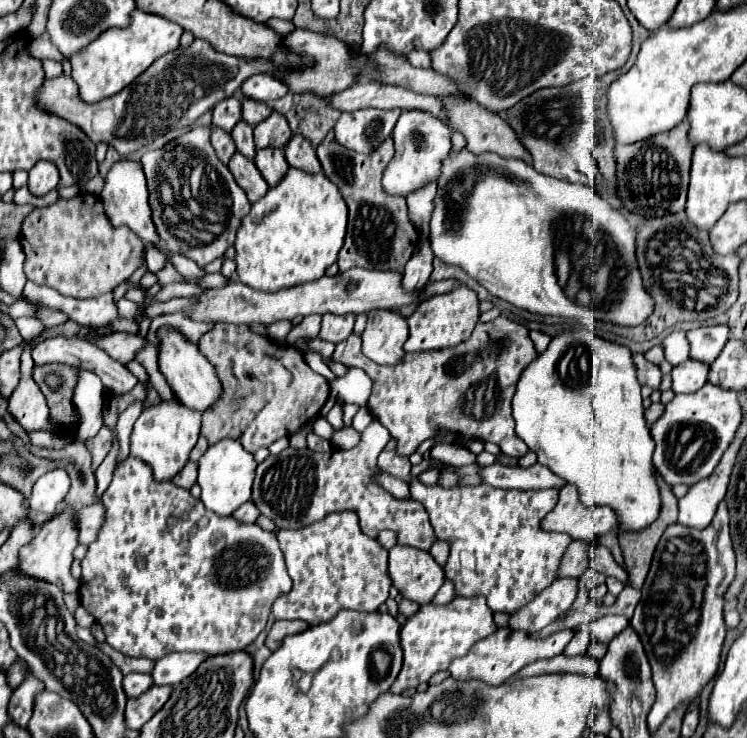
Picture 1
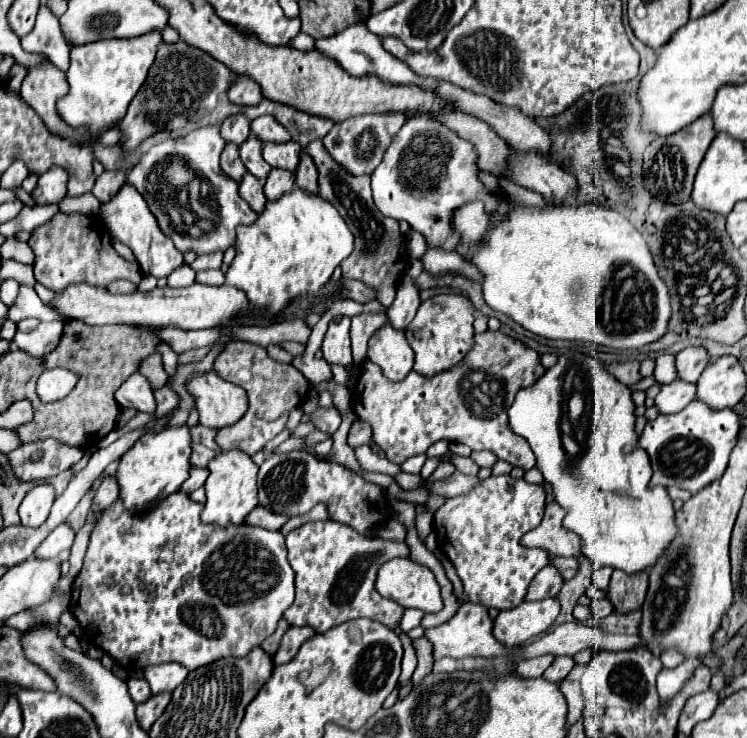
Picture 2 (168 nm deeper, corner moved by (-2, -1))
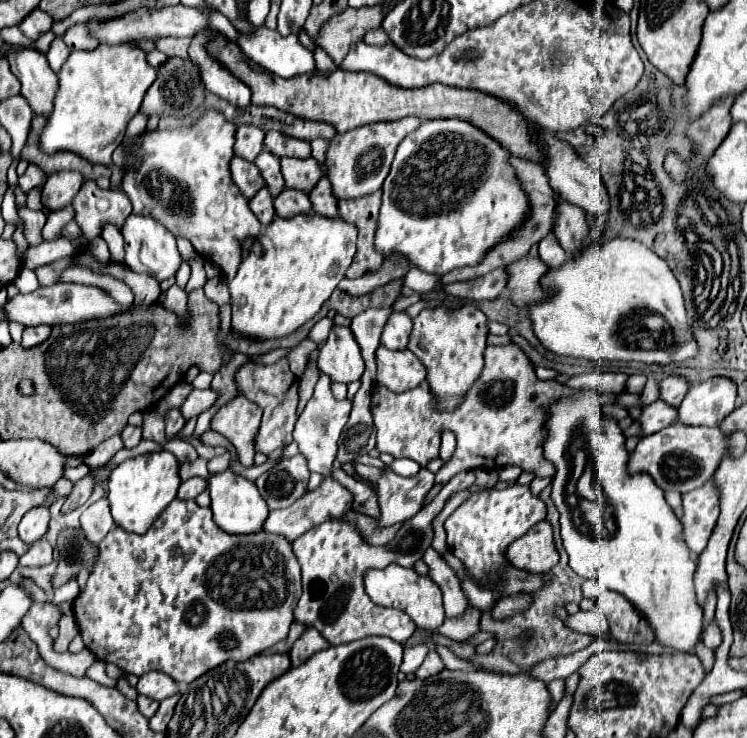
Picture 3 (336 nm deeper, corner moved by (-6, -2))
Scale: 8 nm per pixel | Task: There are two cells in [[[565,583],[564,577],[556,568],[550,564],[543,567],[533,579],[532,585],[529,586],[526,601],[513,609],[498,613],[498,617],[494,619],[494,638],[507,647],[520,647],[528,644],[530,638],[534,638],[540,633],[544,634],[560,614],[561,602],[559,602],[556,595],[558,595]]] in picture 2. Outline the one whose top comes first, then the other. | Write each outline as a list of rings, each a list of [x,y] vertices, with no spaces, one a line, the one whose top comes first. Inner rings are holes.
[[[546,565],[537,573],[529,586],[529,592],[526,594],[526,601],[539,601],[549,597],[556,597],[562,587],[565,579],[553,566]]]
[[[558,597],[539,601],[525,601],[513,609],[500,611],[494,619],[494,638],[507,647],[528,644],[530,638],[544,634],[561,611]]]

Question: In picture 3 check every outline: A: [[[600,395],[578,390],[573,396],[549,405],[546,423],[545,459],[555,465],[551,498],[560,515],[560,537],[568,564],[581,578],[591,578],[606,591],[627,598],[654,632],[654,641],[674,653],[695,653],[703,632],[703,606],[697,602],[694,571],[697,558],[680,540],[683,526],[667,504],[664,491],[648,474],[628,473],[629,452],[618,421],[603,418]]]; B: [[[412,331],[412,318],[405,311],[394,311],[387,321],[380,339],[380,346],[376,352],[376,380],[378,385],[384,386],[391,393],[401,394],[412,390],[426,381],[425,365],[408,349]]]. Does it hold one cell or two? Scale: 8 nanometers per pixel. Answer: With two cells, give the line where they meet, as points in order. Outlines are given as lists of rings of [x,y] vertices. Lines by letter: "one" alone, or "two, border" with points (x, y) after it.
A: one
B: two, border (380, 345), (382, 344), (393, 350), (407, 349)

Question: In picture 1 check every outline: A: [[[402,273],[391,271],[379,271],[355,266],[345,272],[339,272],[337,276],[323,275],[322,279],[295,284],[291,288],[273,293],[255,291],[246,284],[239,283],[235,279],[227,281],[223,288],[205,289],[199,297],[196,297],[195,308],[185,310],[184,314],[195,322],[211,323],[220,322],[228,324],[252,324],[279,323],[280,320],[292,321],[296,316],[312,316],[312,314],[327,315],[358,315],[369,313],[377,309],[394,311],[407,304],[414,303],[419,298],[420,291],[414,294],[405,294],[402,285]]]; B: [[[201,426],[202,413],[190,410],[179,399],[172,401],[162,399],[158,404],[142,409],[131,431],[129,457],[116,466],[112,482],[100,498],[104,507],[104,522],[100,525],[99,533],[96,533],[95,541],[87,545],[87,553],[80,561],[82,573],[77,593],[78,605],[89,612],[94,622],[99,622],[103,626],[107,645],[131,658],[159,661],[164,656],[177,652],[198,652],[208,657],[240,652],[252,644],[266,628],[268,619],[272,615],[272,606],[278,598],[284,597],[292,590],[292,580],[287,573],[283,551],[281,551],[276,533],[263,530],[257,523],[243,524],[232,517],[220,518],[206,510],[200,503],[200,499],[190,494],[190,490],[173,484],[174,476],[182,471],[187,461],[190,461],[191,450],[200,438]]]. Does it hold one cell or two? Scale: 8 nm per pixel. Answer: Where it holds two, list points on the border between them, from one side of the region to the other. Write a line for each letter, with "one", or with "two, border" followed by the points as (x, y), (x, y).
A: one
B: two, border (129, 457), (140, 459), (145, 463), (156, 480), (171, 481)

